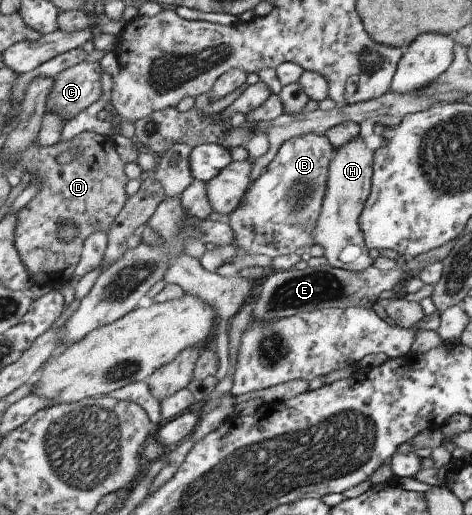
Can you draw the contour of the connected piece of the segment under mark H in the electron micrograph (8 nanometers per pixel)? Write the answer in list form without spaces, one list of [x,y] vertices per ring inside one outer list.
[[[358,134],[347,141],[346,145],[337,148],[331,161],[327,197],[323,203],[323,213],[316,221],[318,225],[314,233],[314,244],[325,250],[323,256],[334,267],[357,272],[374,266],[374,259],[370,257],[359,219],[371,194],[375,152],[366,145],[362,135]]]

